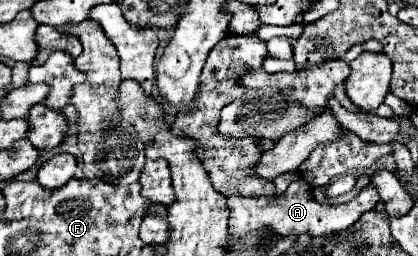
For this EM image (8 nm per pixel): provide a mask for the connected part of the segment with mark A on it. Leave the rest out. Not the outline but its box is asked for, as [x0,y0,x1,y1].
[227,178,381,238]

